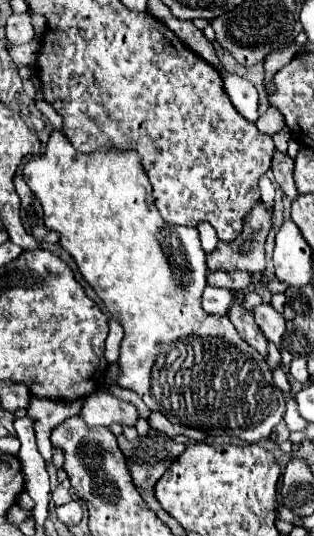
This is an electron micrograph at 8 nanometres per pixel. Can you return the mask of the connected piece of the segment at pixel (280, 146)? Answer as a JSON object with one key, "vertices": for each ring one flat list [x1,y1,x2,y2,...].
{"vertices":[[284,127,282,131,278,131,278,133,274,133,272,135,272,139,274,139,274,145,276,145,276,149,278,151,286,151,288,149,288,141,290,141,290,129,288,127]]}

